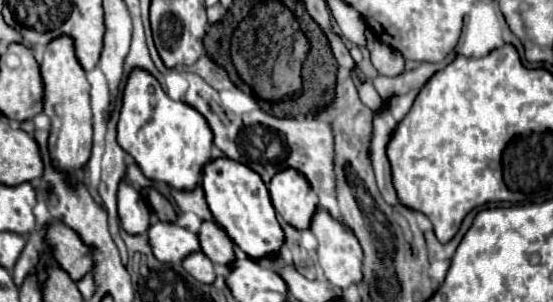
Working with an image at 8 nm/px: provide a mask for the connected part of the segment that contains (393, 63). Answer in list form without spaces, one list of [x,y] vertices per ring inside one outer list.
[[[383,42],[371,44],[371,62],[383,76],[397,76],[405,68],[405,60],[401,52],[393,50],[391,46],[385,46]]]

